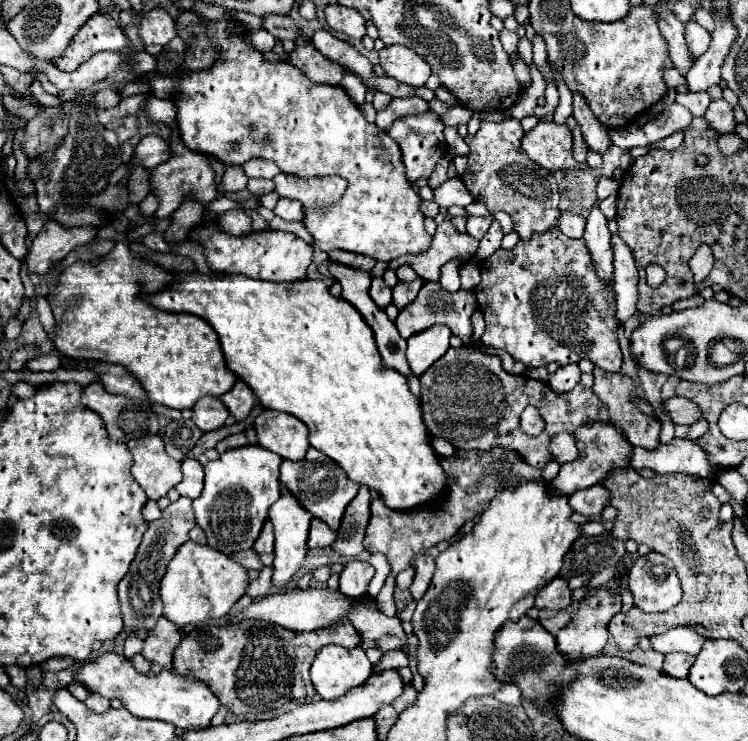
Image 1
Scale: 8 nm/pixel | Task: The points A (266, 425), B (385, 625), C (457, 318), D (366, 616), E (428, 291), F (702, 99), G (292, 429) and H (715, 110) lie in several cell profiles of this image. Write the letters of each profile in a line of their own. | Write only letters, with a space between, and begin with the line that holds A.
A G
B D
C E
F
H

